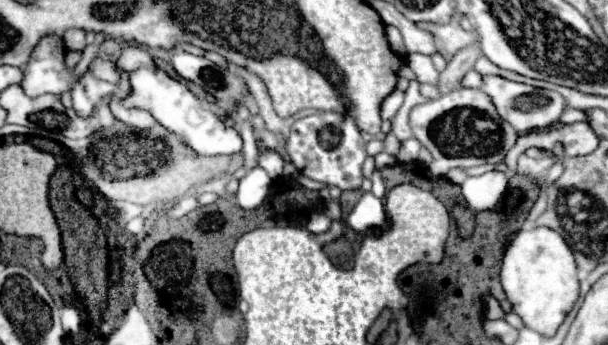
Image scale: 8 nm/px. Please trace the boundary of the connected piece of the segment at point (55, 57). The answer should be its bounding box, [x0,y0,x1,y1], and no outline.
[22,38,72,96]

